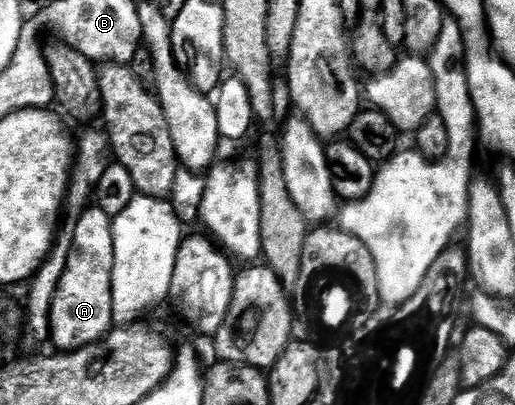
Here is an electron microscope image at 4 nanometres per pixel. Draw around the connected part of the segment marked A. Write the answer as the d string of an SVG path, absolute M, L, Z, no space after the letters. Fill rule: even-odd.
M96 205L82 212L73 224L70 262L50 306L50 339L59 352L71 352L96 343L112 327L113 225L112 217Z

